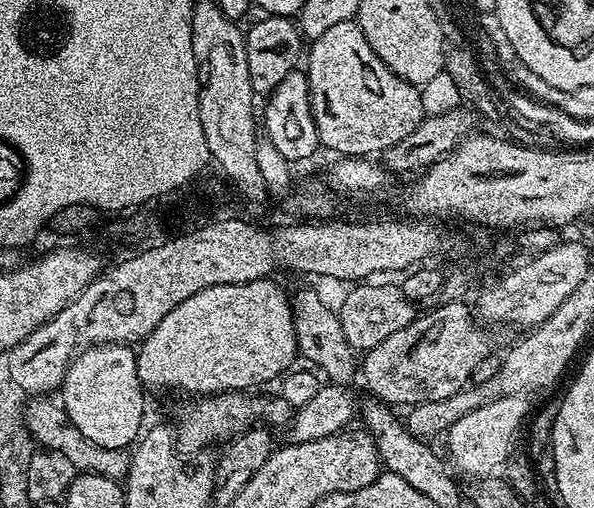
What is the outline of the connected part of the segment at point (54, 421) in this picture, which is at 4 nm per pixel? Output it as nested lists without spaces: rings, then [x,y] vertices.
[[[34,396],[22,408],[22,426],[38,441],[37,445],[52,452],[61,452],[68,460],[72,460],[75,471],[99,474],[115,480],[125,479],[126,473],[130,470],[131,451],[120,448],[100,448],[100,444],[92,444],[92,440],[84,437],[80,428],[70,423],[70,418],[61,405],[55,399],[53,402],[52,399],[53,397],[50,396]]]

